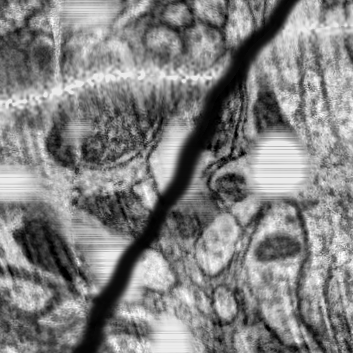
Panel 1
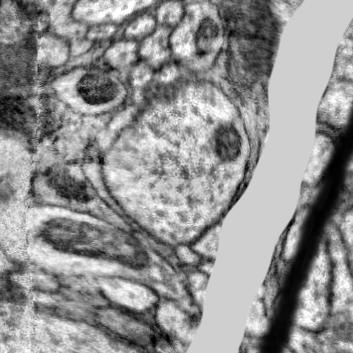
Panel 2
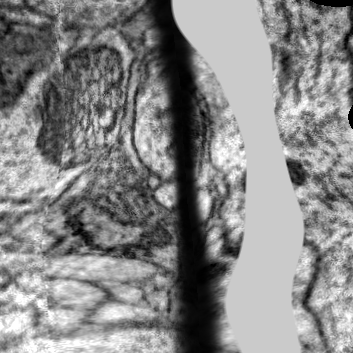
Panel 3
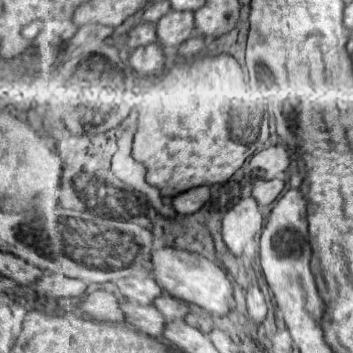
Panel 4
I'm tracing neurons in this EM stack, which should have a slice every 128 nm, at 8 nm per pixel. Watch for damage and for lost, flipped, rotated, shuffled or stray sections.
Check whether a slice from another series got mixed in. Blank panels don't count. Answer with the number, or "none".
none

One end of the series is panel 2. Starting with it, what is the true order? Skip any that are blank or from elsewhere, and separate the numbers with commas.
2, 4, 1, 3

